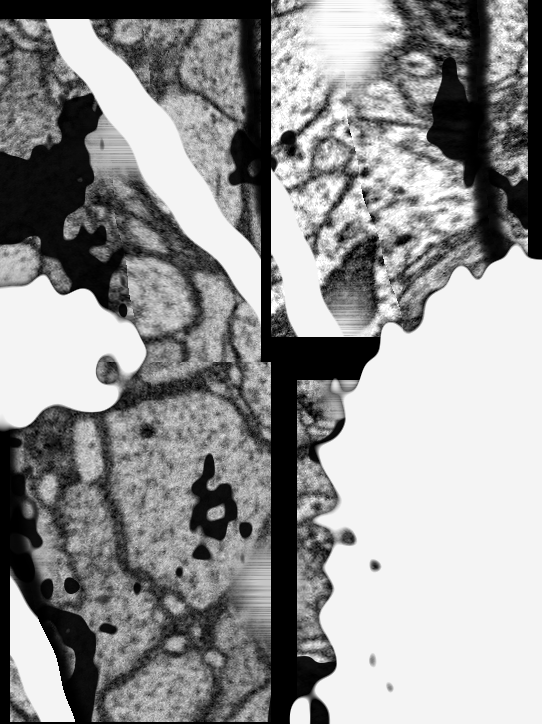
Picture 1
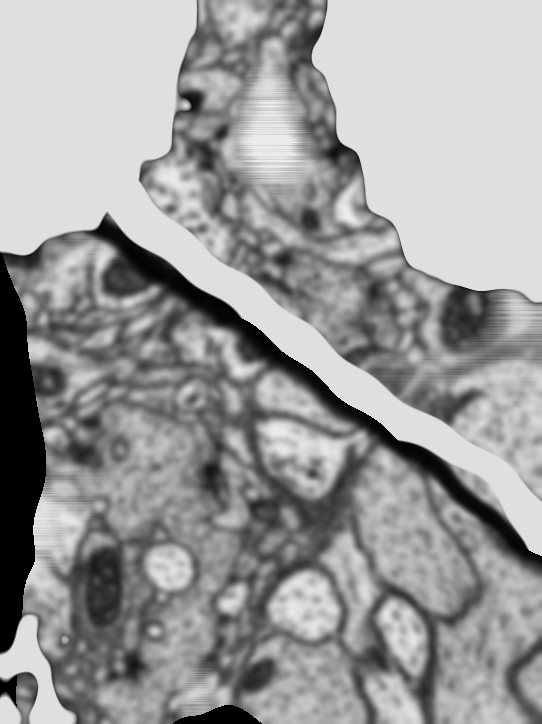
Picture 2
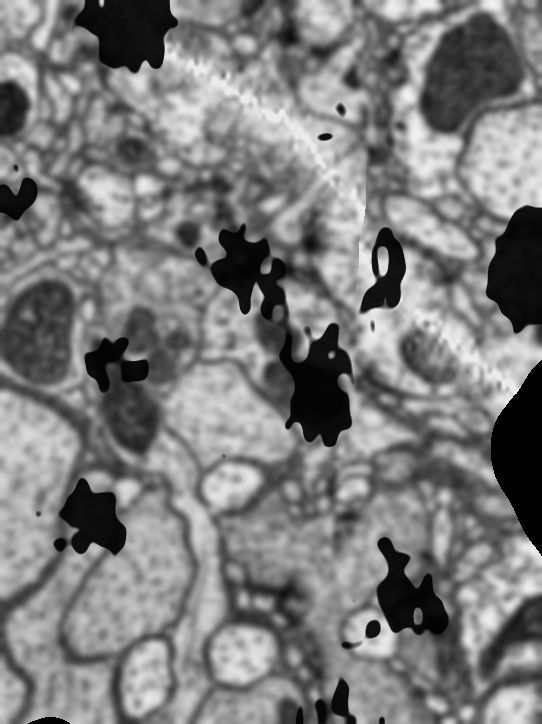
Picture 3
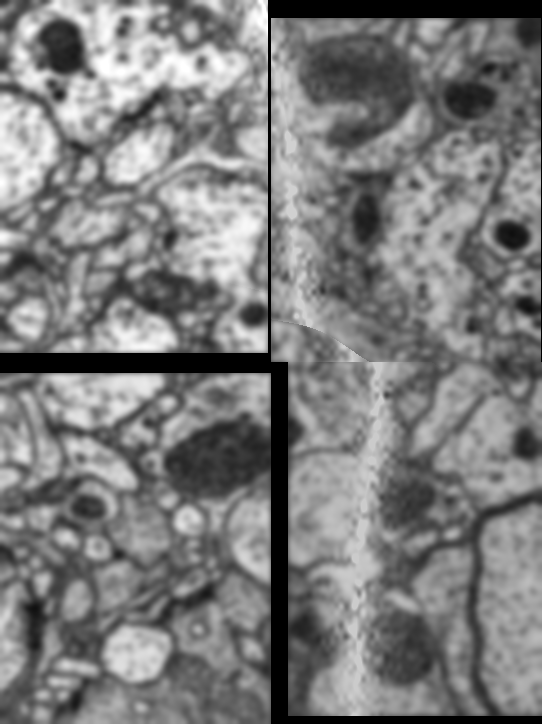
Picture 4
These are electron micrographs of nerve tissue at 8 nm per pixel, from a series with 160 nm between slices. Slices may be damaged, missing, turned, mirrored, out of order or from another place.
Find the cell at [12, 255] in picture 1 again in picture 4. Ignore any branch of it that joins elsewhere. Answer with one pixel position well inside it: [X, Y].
[135, 655]

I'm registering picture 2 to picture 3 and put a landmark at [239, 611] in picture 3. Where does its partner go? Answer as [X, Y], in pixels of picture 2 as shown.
[322, 576]

